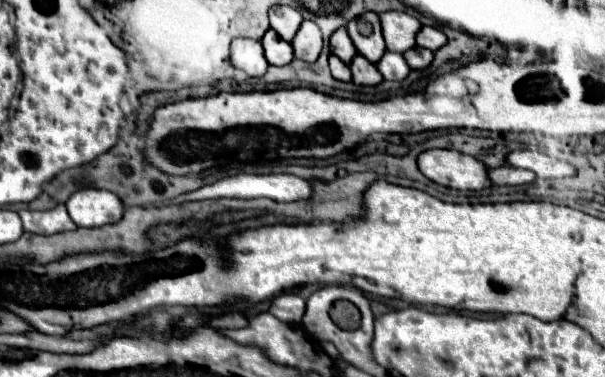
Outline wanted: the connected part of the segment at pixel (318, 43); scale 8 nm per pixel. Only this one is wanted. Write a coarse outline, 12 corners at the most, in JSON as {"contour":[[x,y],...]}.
{"contour":[[304,20],[292,40],[294,56],[316,62],[322,50],[320,28]]}

